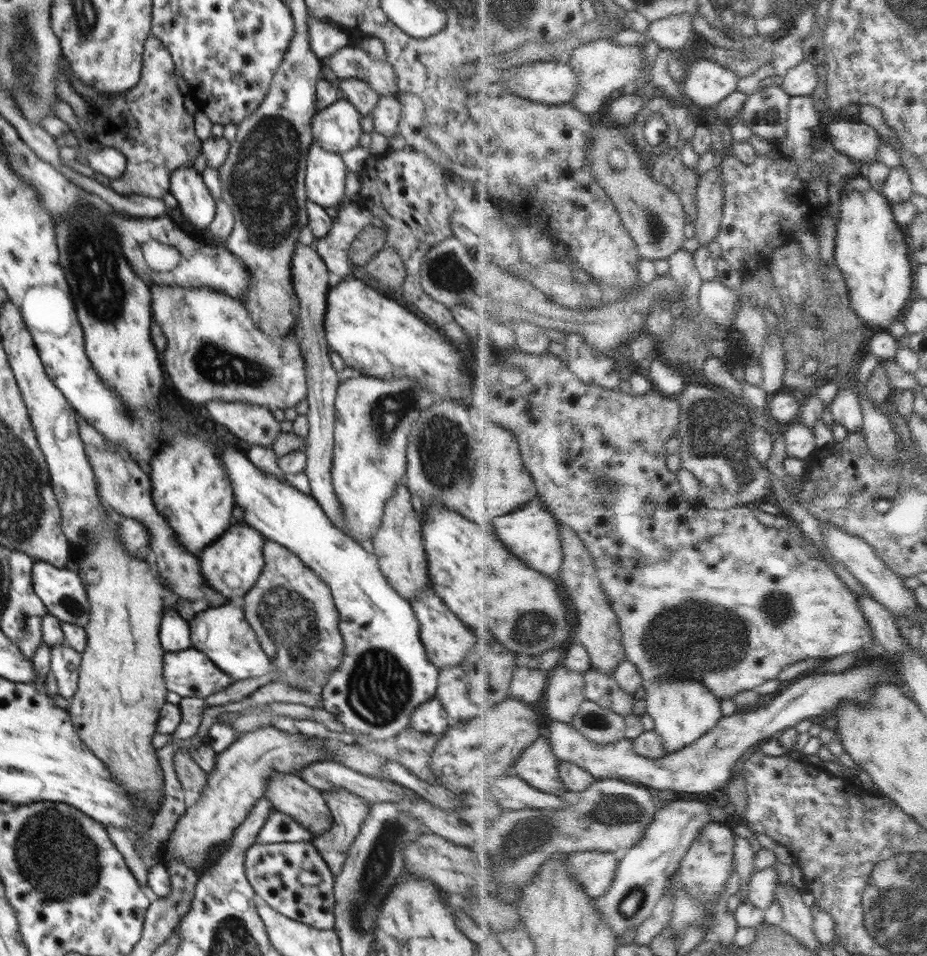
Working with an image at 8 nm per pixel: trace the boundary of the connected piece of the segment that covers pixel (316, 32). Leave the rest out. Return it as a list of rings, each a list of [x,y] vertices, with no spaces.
[[[308,12],[307,23],[310,49],[319,60],[328,59],[340,49],[348,47],[352,42],[347,38],[346,31],[340,26],[311,16]]]

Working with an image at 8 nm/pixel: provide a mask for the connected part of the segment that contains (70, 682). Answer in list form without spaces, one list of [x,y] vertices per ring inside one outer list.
[[[64,642],[51,647],[50,670],[57,678],[58,694],[71,700],[77,691],[82,655]]]

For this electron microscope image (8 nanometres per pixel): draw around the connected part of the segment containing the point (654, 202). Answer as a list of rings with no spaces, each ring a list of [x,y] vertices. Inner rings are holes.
[[[599,124],[599,134],[595,135],[590,150],[590,164],[597,179],[616,202],[626,228],[633,233],[639,243],[643,258],[670,260],[673,254],[682,250],[686,240],[686,224],[683,211],[684,202],[678,193],[662,184],[652,173],[651,158],[640,151],[631,136],[631,129],[619,126],[606,127]],[[616,148],[625,151],[628,165],[626,170],[615,170],[610,164],[610,152]]]

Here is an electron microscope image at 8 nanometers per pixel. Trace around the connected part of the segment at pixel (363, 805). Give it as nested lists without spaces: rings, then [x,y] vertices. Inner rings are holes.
[[[337,788],[335,791],[323,791],[322,793],[333,816],[333,825],[329,832],[312,838],[310,842],[319,850],[322,858],[326,861],[326,865],[332,874],[337,877],[344,868],[347,850],[357,837],[362,823],[369,816],[371,806],[366,800],[362,800],[358,795],[343,788]]]

